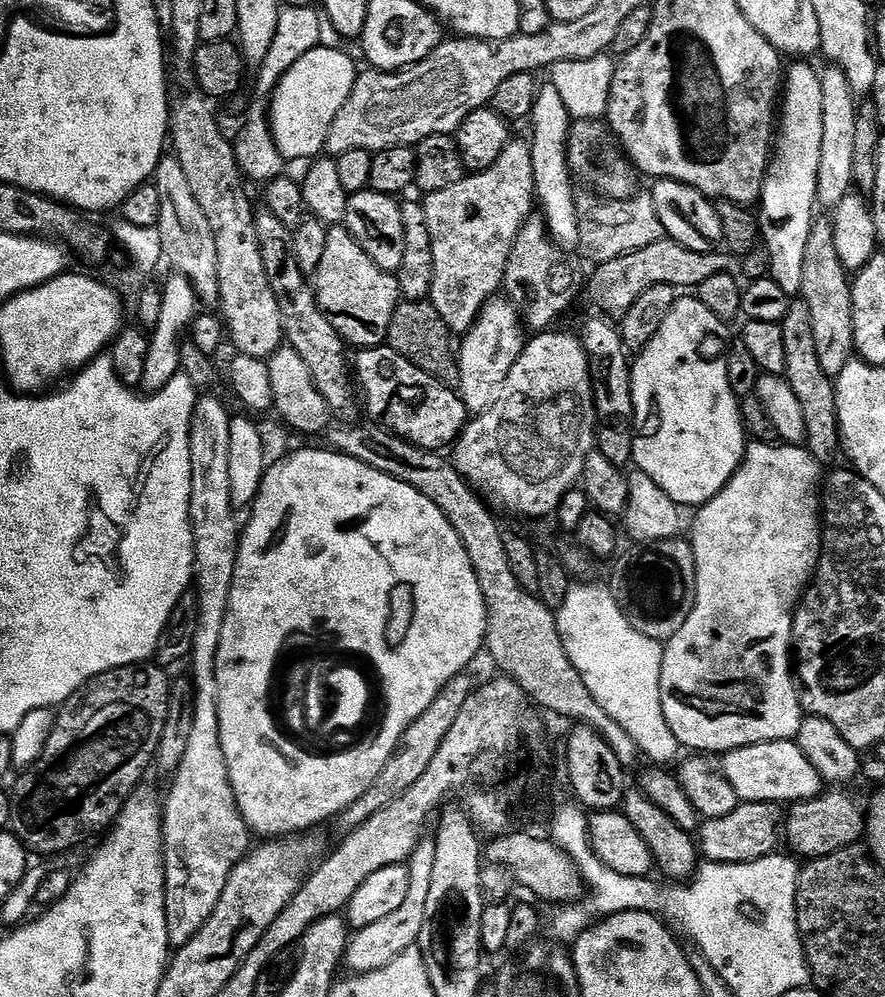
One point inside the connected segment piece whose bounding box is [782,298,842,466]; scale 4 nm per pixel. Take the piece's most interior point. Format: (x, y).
(815, 389)

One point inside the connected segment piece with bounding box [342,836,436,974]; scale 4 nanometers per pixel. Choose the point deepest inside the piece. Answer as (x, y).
(369, 948)

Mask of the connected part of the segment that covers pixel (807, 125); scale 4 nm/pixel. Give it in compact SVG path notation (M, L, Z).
M796 62L792 69L787 69L786 75L782 80L782 111L778 116L778 135L774 140L774 151L771 153L768 162L768 174L764 177L764 189L760 192L758 201L758 223L760 226L760 240L762 247L768 252L770 258L770 266L772 267L770 278L774 282L778 282L778 286L782 286L782 290L789 298L800 296L802 290L802 261L806 258L806 242L810 242L810 230L814 223L814 215L812 211L817 211L818 201L816 199L816 191L818 190L818 162L822 158L822 82L820 81L820 72L817 69L812 69L808 62Z

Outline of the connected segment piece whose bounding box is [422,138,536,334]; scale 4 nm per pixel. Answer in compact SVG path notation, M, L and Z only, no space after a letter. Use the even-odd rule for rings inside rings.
M516 138L498 154L498 162L484 172L465 175L464 181L446 186L446 190L429 192L422 203L426 210L426 226L430 226L430 250L434 250L434 282L430 303L446 322L449 332L463 334L470 331L480 317L484 305L501 291L511 250L528 217L534 212L536 183L532 149Z

